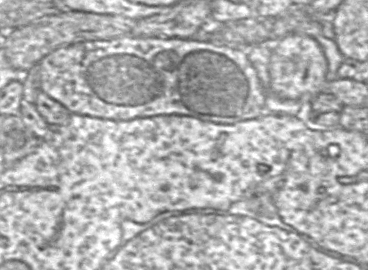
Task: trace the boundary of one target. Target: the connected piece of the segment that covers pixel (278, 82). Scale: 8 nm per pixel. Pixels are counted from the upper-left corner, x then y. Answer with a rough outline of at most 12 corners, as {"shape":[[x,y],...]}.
{"shape":[[314,37],[273,43],[271,90],[283,99],[326,90],[328,63]]}

